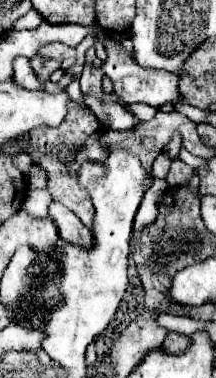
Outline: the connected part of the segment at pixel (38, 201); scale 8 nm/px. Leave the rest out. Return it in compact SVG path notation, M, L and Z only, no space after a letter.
M34 189L34 191L30 191L24 207L34 217L46 217L50 203L52 203L52 195L50 195L48 189Z

